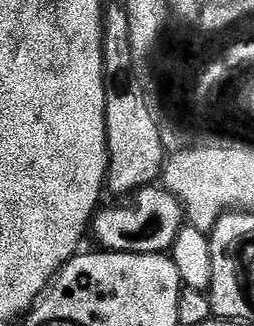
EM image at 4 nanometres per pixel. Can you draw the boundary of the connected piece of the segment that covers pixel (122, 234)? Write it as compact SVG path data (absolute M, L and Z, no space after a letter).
M154 184L144 186L142 190L136 190L118 202L121 202L118 206L107 207L108 205L106 205L93 215L91 234L92 237L97 237L98 247L101 250L114 250L120 254L164 254L172 251L175 236L179 236L181 229L187 225L185 209L181 207L180 200L172 192Z

